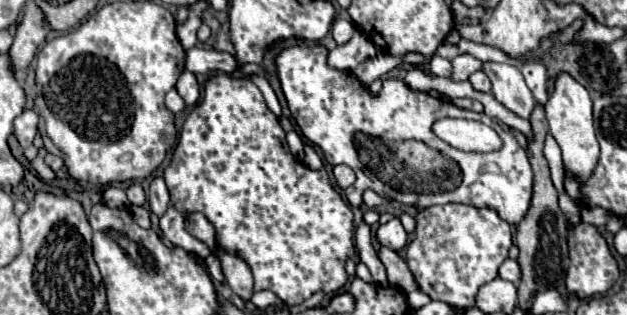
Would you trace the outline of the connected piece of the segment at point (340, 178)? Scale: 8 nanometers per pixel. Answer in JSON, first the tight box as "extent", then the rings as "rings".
{"extent":[333,165,355,189],"rings":[[[335,165],[335,167],[333,167],[333,175],[335,175],[337,185],[339,185],[341,189],[347,189],[349,185],[355,183],[355,173],[353,173],[353,169],[347,167],[347,165]]]}

